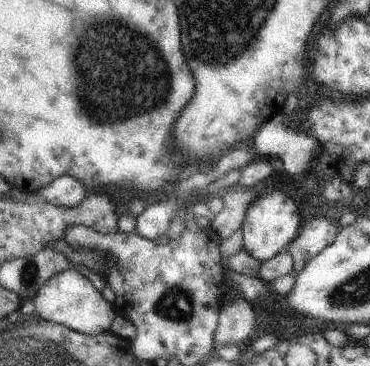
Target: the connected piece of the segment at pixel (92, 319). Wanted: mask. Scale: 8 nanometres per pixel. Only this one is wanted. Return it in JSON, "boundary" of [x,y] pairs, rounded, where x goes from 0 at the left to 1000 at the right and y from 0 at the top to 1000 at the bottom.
{"boundary":[[[200,732],[138,757],[108,787],[89,825],[95,869],[168,885],[222,913],[251,918],[297,904],[303,877],[319,863],[308,831],[276,809],[270,776]]]}

